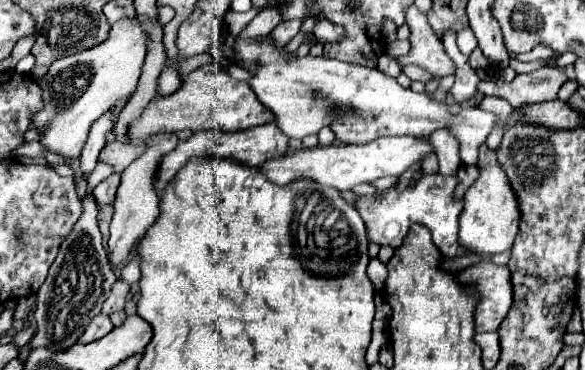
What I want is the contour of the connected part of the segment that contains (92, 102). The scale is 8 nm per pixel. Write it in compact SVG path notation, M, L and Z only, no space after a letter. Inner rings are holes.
M125 18L111 26L107 42L83 50L51 64L49 72L39 80L43 90L43 110L31 118L31 128L41 130L41 144L65 160L77 160L85 146L89 128L119 98L131 94L137 86L145 60L145 40L137 18Z

